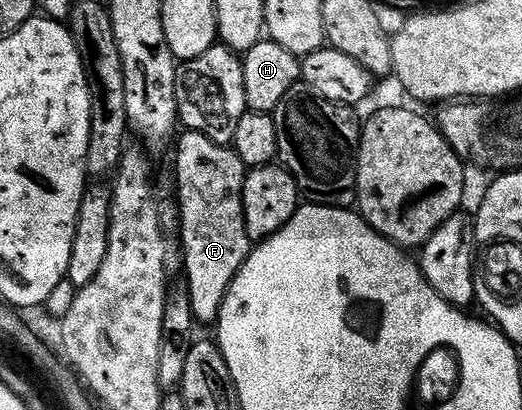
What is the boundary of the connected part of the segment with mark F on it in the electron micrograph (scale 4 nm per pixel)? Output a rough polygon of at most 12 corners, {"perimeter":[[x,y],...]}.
{"perimeter":[[174,139],[185,293],[214,323],[251,252],[241,156]]}

